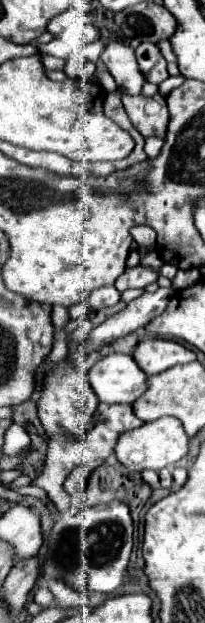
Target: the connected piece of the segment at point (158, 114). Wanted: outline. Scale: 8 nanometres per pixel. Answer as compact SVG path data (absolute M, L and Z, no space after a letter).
M123 94L121 100L129 114L129 120L145 138L149 136L165 138L167 124L169 124L169 110L161 94L155 94L153 98L141 94L139 96Z

